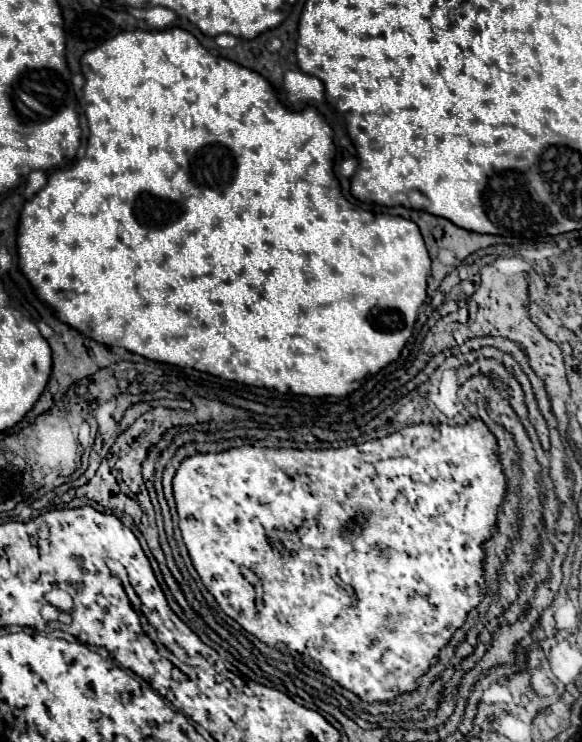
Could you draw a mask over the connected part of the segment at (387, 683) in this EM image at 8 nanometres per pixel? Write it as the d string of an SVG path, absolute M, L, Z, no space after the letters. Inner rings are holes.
M471 418L469 422L465 424L457 424L457 426L449 426L449 424L413 424L413 426L407 426L399 432L393 432L393 434L387 434L383 438L377 438L377 440L369 440L369 442L361 442L361 444L351 444L351 446L345 446L345 448L325 448L325 450L299 450L299 448L255 448L255 446L239 446L239 448L229 448L229 450L223 450L223 452L205 452L205 454L193 454L193 456L187 456L181 460L175 476L173 476L173 496L175 496L175 502L177 502L177 514L179 514L179 528L181 528L181 534L183 534L183 542L189 550L189 556L191 556L191 562L197 570L197 574L201 576L205 588L213 594L213 598L217 600L219 608L231 616L235 622L241 624L241 628L245 628L249 634L253 634L255 638L259 638L261 642L265 642L267 646L271 648L277 648L279 652L283 654L289 654L293 658L299 658L305 666L329 676L331 680L335 680L339 686L343 686L345 690L357 694L363 702L389 702L397 696L403 696L407 692L413 692L417 688L417 682L429 672L429 668L433 664L439 662L439 652L447 646L447 642L453 638L453 634L465 624L467 620L467 614L477 608L483 598L485 598L485 578L483 578L483 560L485 560L485 550L483 550L483 544L495 534L495 528L497 528L497 512L499 508L503 506L505 502L505 496L507 496L507 478L503 474L503 464L497 456L497 438L495 434L489 432L487 424L481 420L481 418ZM275 534L297 534L299 536L299 542L289 542L285 536L281 536L281 540L277 542L277 546L271 544L271 538Z

